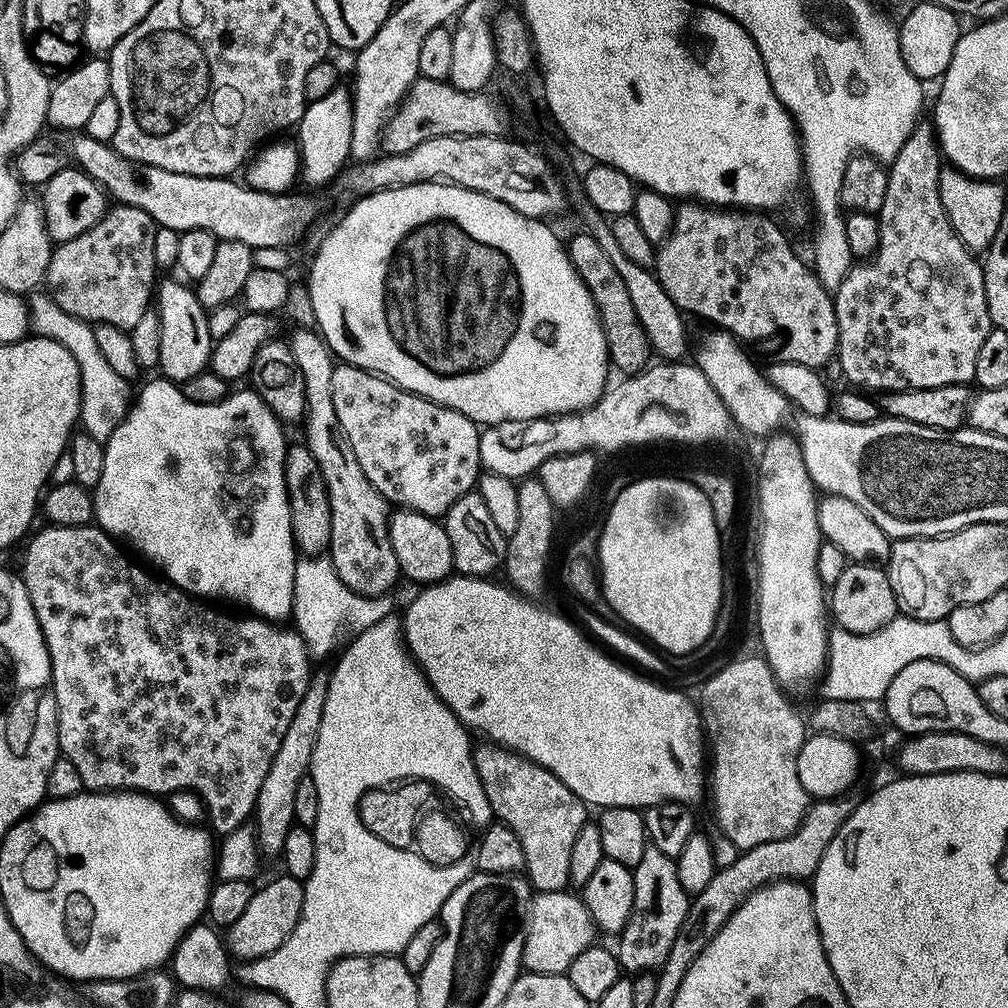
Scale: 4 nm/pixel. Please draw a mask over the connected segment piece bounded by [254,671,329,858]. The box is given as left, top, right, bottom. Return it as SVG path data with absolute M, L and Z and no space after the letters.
M317 671L308 683L306 694L302 696L302 702L298 702L298 711L294 713L294 718L286 730L286 738L282 738L282 746L278 746L274 762L270 762L270 770L262 781L262 790L258 790L254 831L260 851L265 857L279 857L286 842L286 834L294 826L294 797L298 791L298 782L302 782L302 778L309 775L312 767L314 746L318 742L318 726L322 726L322 710L326 710L328 677L327 671Z

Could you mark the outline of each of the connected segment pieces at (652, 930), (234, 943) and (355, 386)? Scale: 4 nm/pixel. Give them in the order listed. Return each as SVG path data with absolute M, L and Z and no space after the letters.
M651 846L642 854L642 862L632 869L632 877L634 906L624 931L619 933L620 945L615 945L614 951L625 973L639 974L659 969L666 962L670 946L674 946L674 938L678 938L678 930L682 930L690 894L682 890L682 882L678 882L676 861Z
M280 874L277 880L272 880L269 884L264 884L255 889L250 898L250 906L246 906L242 918L234 922L226 932L226 948L235 959L240 962L257 960L263 956L268 956L294 930L298 918L302 914L302 902L304 901L304 886L293 876Z
M343 362L337 363L334 370L333 393L334 414L338 414L342 434L346 434L350 450L354 450L354 458L358 458L358 466L362 466L374 490L378 490L378 494L382 494L389 505L400 510L443 518L454 502L458 502L458 498L477 487L482 475L481 429L466 414L435 404L433 400L413 392L406 392L383 376Z

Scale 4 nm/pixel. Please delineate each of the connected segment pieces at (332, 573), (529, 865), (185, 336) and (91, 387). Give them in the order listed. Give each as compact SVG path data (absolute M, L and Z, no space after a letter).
M300 558L296 561L290 620L295 631L300 633L309 657L319 662L326 659L332 651L335 653L349 639L350 634L366 630L374 626L374 622L382 622L382 618L393 615L392 598L388 594L359 596L345 586L342 578L338 578L331 559Z
M491 742L481 745L481 748L479 745L473 751L472 761L476 763L478 778L482 782L482 790L486 790L493 817L510 830L514 830L514 834L518 834L518 842L522 842L528 883L536 892L565 891L569 887L570 850L574 847L574 838L578 838L578 830L582 830L582 826L589 819L589 809L584 801L574 794L574 790L567 788L555 774L537 764L535 760L530 760L518 752L510 752L507 748L501 748Z
M176 280L159 281L158 287L154 292L154 311L160 320L160 363L158 365L163 379L173 382L183 382L193 380L200 372L209 367L214 342L210 338L210 326L208 325L208 312L198 302L195 291L187 283L179 284Z
M44 290L31 293L27 297L26 303L31 331L35 335L45 336L66 346L66 350L70 350L70 354L74 354L74 362L78 362L80 371L79 423L82 425L82 431L90 438L94 438L102 445L107 444L110 434L114 434L114 430L118 430L118 426L128 415L130 407L129 381L124 380L122 374L117 374L110 366L110 362L106 362L106 354L102 354L102 350L98 350L95 327L88 321L79 320L66 314L66 310L62 310L62 306L58 306L58 302L54 302Z

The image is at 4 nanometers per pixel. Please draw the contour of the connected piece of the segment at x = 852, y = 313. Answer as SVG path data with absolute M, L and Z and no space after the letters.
M917 123L916 129L902 144L902 150L888 168L888 185L886 198L882 202L878 219L878 247L871 256L863 262L853 263L844 281L834 291L835 307L838 326L838 356L844 372L848 376L892 376L891 387L896 390L905 388L937 388L951 384L968 384L975 381L974 362L978 362L978 350L982 350L982 342L986 342L986 334L991 332L992 319L986 306L986 286L984 285L984 269L981 261L968 251L966 245L958 238L954 226L950 226L950 218L946 218L946 210L942 206L940 197L940 169L942 167L942 153L938 137L931 123Z

